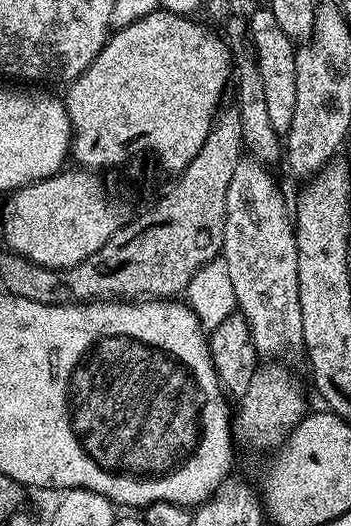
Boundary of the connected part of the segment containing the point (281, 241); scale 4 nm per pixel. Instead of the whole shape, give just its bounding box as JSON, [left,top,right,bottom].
[222,159,304,359]

